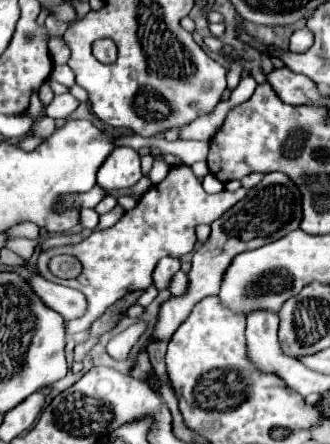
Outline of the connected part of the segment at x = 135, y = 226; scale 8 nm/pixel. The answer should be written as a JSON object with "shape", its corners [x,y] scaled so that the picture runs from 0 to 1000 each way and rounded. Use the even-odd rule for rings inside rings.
{"shape":[[[533,369],[533,374],[515,374],[509,383],[509,396],[485,410],[485,414],[467,414],[412,459],[412,468],[376,477],[376,486],[333,514],[321,518],[285,518],[255,545],[230,550],[230,554],[188,554],[188,559],[158,559],[158,563],[139,563],[121,572],[115,581],[115,595],[121,595],[121,617],[139,626],[139,631],[158,631],[158,635],[176,635],[176,640],[194,640],[194,644],[218,644],[230,653],[242,653],[261,671],[267,671],[267,707],[255,716],[236,716],[236,721],[212,721],[206,725],[206,743],[212,752],[224,748],[242,748],[242,743],[267,743],[273,730],[327,694],[339,689],[352,676],[364,676],[376,662],[388,658],[406,658],[406,653],[442,653],[448,644],[461,644],[461,613],[479,595],[485,581],[497,577],[515,577],[515,581],[545,581],[570,568],[588,563],[588,550],[594,550],[594,509],[600,505],[642,505],[648,495],[661,495],[685,473],[697,473],[715,455],[727,455],[739,441],[745,441],[745,423],[727,423],[715,432],[661,432],[661,437],[624,437],[618,423],[612,423],[612,410],[588,396],[582,378],[570,369]],[[158,572],[218,572],[242,586],[248,595],[248,613],[236,626],[218,626],[218,631],[188,631],[188,626],[170,626],[158,622],[152,604],[145,604],[145,590],[158,581]]]}

